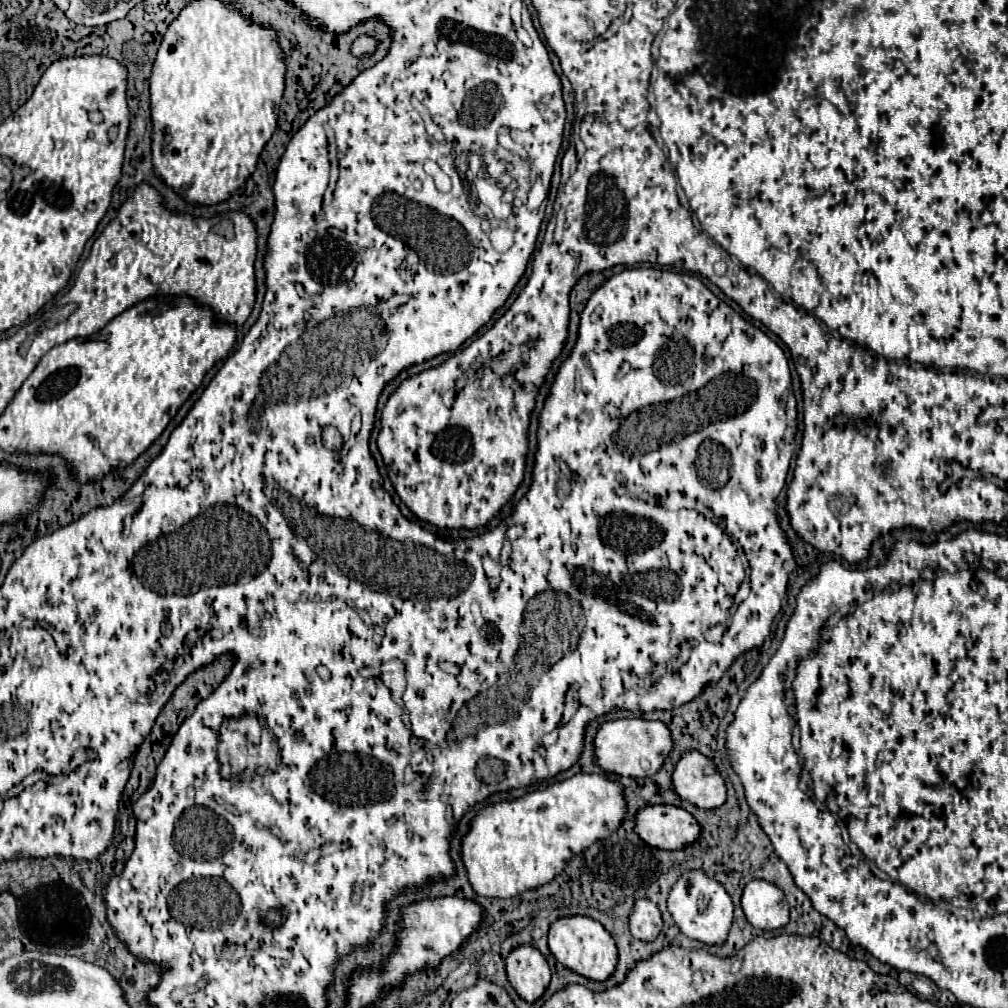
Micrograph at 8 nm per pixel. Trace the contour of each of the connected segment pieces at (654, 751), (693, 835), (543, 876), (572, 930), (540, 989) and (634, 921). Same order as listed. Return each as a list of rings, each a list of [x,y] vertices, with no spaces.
[[[624,718],[624,720],[606,722],[598,728],[594,738],[596,764],[600,764],[602,770],[618,776],[654,776],[662,768],[664,760],[670,756],[672,748],[674,748],[672,732],[660,720]]]
[[[646,806],[636,816],[636,834],[654,848],[680,850],[700,840],[702,826],[684,808]]]
[[[576,774],[512,802],[486,806],[462,840],[462,860],[476,894],[512,898],[562,874],[566,862],[598,840],[610,838],[626,814],[624,786],[600,774]]]
[[[586,916],[558,918],[550,926],[548,946],[560,964],[564,964],[572,972],[576,972],[588,980],[596,980],[596,982],[604,982],[614,972],[616,962],[618,962],[618,950],[616,950],[612,936],[606,932],[606,928],[600,922],[586,918]]]
[[[528,944],[510,952],[506,958],[506,972],[512,988],[526,1002],[536,1002],[550,984],[548,962],[536,948]]]
[[[636,900],[630,914],[630,934],[638,940],[652,942],[662,930],[662,916],[656,904],[650,900]]]

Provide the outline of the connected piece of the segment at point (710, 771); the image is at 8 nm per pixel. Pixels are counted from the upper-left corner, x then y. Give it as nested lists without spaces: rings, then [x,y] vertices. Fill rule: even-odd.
[[[698,750],[688,752],[676,764],[672,784],[680,798],[698,808],[720,808],[726,802],[726,784],[714,760]]]

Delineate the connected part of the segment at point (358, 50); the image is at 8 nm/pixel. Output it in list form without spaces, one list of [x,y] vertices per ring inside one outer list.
[[[358,36],[354,42],[352,42],[352,56],[354,58],[368,58],[376,52],[378,48],[378,40],[374,36]]]

